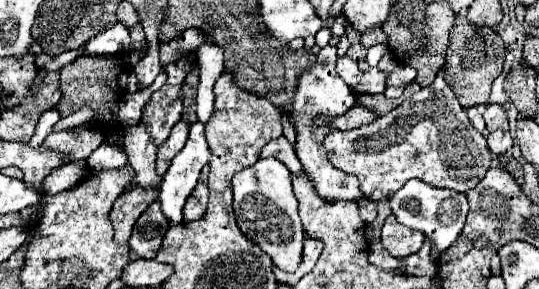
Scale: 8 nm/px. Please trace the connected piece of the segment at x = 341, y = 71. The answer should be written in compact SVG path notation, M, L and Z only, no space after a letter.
M348 55L338 57L336 71L343 81L352 89L352 93L378 94L386 89L386 77L378 67L372 67L368 71L360 71L358 63L350 59Z

